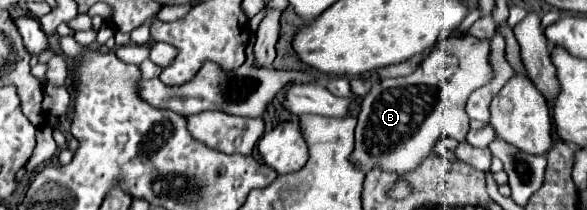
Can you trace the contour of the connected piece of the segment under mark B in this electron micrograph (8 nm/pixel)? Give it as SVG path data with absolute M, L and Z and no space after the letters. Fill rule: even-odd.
M467 34L465 38L447 36L435 48L437 54L435 52L429 54L413 74L403 78L379 80L361 100L357 114L357 128L355 128L355 150L351 154L351 162L361 172L367 174L373 168L383 168L383 172L397 174L397 178L403 180L407 172L413 172L421 164L421 160L425 160L435 152L435 146L443 136L449 134L457 142L465 140L469 132L469 116L465 112L465 102L473 90L487 84L491 78L491 66L487 62L489 42L479 40L471 34Z

